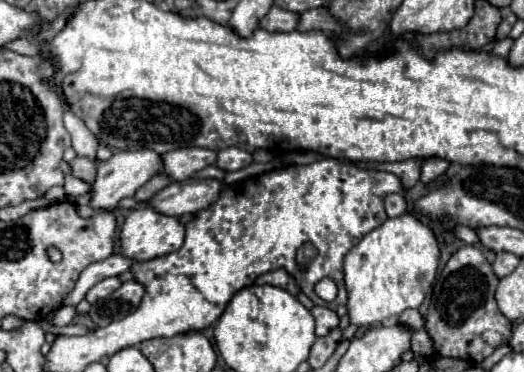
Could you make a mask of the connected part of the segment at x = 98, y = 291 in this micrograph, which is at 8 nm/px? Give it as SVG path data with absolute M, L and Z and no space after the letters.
M118 277L102 279L100 283L96 283L96 285L88 291L86 299L88 299L88 303L94 303L94 301L98 301L98 299L104 299L104 297L108 297L110 293L114 293L120 285L122 285L122 281L120 281Z

